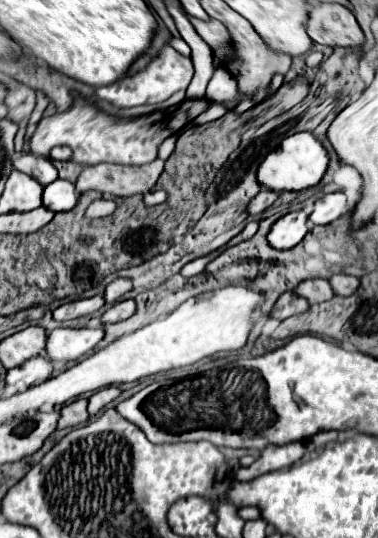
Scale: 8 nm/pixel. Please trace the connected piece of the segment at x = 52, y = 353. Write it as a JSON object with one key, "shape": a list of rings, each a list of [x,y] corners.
{"shape":[[[56,328],[48,336],[44,356],[52,362],[66,364],[94,350],[102,338],[104,328]]]}

